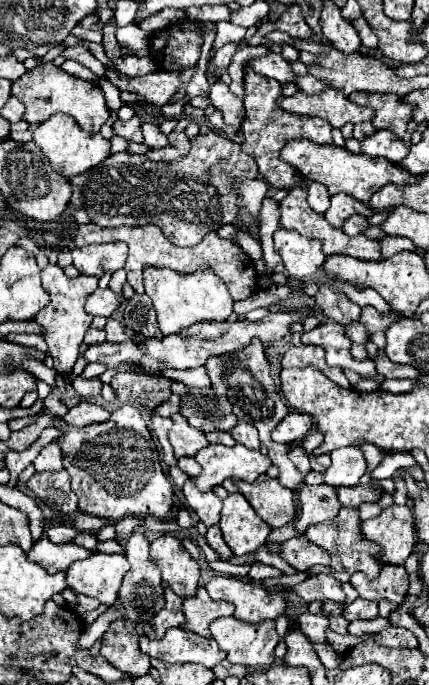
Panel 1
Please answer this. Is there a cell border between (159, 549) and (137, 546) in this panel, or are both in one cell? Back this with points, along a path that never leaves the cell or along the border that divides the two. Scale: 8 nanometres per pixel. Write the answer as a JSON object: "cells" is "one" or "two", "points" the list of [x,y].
{"cells":"two","points":[[151,544],[149,547],[150,560],[160,569],[161,579],[165,587]]}

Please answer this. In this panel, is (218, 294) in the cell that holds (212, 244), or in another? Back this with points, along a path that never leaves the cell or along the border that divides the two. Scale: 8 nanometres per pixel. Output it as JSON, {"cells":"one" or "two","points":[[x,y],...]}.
{"cells":"two","points":[[176,272],[189,274],[197,272],[199,269],[211,268],[216,273],[216,276],[219,276],[220,280],[228,287],[235,301]]}

